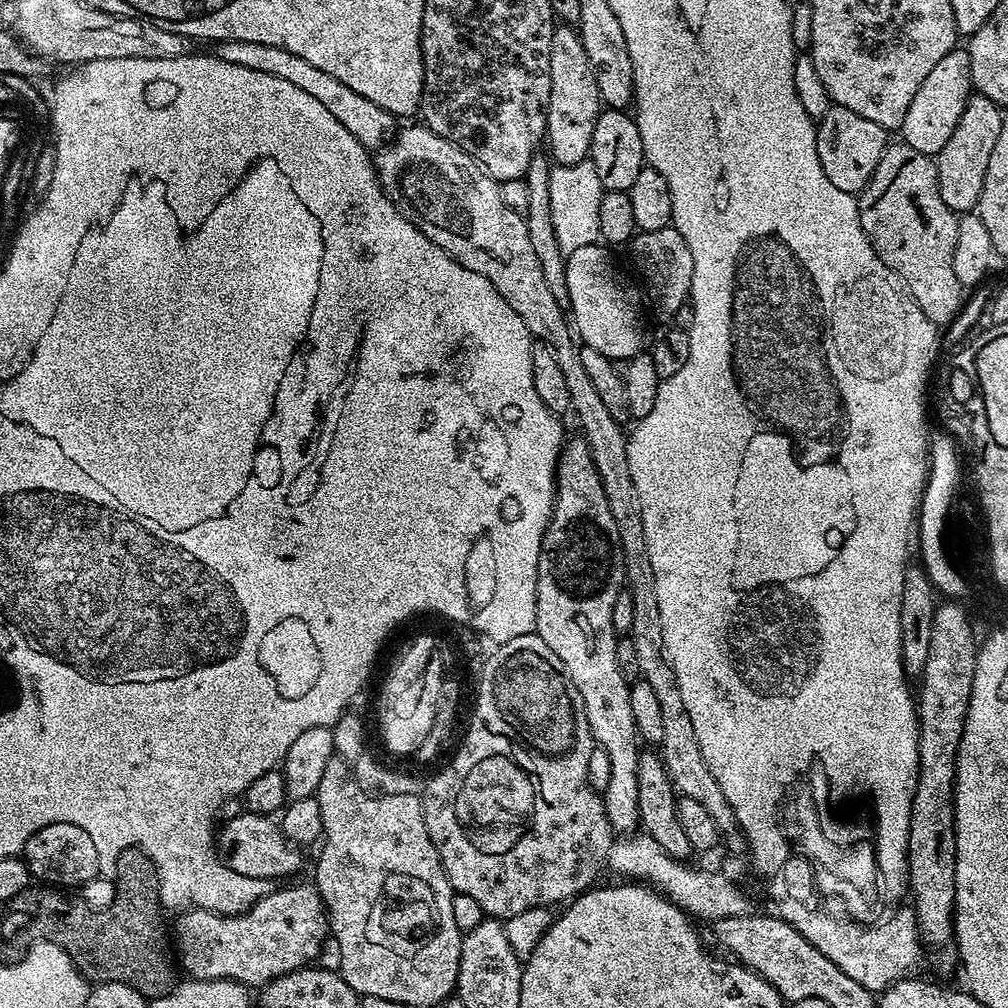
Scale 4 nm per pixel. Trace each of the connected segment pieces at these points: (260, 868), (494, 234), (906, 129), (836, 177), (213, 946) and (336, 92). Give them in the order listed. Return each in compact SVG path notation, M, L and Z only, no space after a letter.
M247 810L241 816L232 816L224 825L219 825L214 836L216 855L224 861L229 873L237 872L246 878L275 882L279 876L292 876L300 868L301 849L288 843L280 832L279 823L267 816L259 816Z
M412 123L416 124L409 128L401 127L394 139L375 153L376 177L388 199L407 215L408 221L420 233L426 234L426 238L430 238L430 242L434 242L441 253L453 256L464 269L477 272L487 280L491 288L498 290L498 294L502 294L502 298L514 306L514 314L526 322L532 337L546 342L546 346L554 350L554 359L570 390L568 402L571 411L576 411L580 419L580 430L590 446L592 461L604 486L606 500L610 502L610 510L618 522L620 541L624 547L624 575L627 583L632 583L630 591L634 602L634 620L630 639L634 642L636 666L639 675L653 687L662 713L662 742L658 746L658 755L666 766L673 788L680 796L689 796L694 798L694 802L702 802L706 806L706 814L713 816L717 822L735 821L736 809L726 802L726 796L722 794L722 788L718 786L710 766L706 766L706 758L702 758L698 734L694 734L690 714L682 703L682 690L678 690L676 675L664 653L664 631L658 618L658 598L654 594L648 558L644 555L638 490L634 490L634 482L630 478L628 441L626 432L620 429L621 421L613 418L610 410L606 410L598 390L594 390L590 377L586 375L580 348L574 339L573 325L561 301L550 294L546 278L542 278L542 266L538 266L538 257L530 246L525 217L503 201L501 185L475 158L454 146L454 142L425 128L423 123Z
M967 47L952 48L950 54L941 58L938 66L934 66L934 70L926 74L926 82L918 86L918 94L914 94L914 102L910 102L910 110L906 110L902 125L903 143L909 144L922 154L936 157L942 146L950 142L950 134L954 134L954 126L958 126L958 118L962 118L962 110L966 110L966 102L973 92Z
M833 104L816 124L818 158L822 162L822 170L826 170L826 178L830 178L830 182L834 182L838 190L853 194L863 192L874 170L878 170L878 162L882 162L882 154L890 143L888 136L889 129L878 126L878 122L870 122L870 118L854 114L854 110L846 110L841 104Z
M296 884L293 888L269 891L256 904L237 916L217 916L215 912L195 906L176 920L174 928L174 956L179 967L189 972L192 980L235 980L245 986L259 986L287 972L311 965L320 947L330 936L328 913L315 887Z
M221 40L215 45L214 54L219 60L225 60L234 66L262 70L262 74L274 74L274 78L286 78L286 82L294 82L298 90L306 90L306 94L318 98L318 102L322 102L322 106L326 106L326 110L330 110L330 114L334 114L334 118L338 118L338 122L342 122L342 126L346 126L346 130L350 130L350 134L354 134L354 138L358 138L358 142L362 142L369 150L379 149L393 135L397 127L397 117L382 110L382 106L370 102L370 98L362 98L362 94L354 94L350 86L318 70L318 66L314 66L311 62L298 58L298 54L290 54L290 50L282 50L282 46L262 46L262 42Z

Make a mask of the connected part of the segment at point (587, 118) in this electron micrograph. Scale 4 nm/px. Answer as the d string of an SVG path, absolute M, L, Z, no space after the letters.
M556 26L552 30L550 42L550 102L546 114L546 149L547 155L557 165L580 164L589 159L592 151L592 139L594 138L594 122L602 111L602 101L598 82L594 78L594 69L590 67L590 58L586 58L586 49L582 46L582 38L579 31L572 26Z

